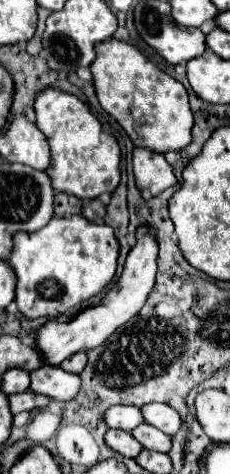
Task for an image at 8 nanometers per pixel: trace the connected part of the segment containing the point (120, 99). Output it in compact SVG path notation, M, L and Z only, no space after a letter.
M107 39L95 45L95 61L91 73L101 107L125 129L137 147L149 147L157 153L183 149L191 143L193 113L189 109L187 89L155 67L135 45Z

